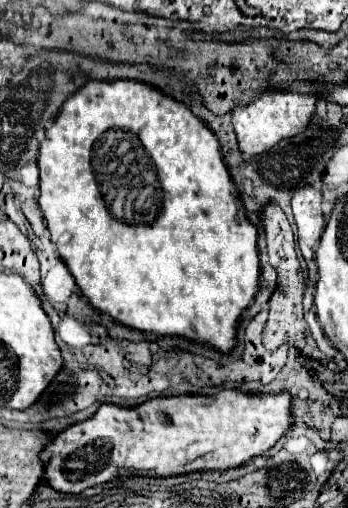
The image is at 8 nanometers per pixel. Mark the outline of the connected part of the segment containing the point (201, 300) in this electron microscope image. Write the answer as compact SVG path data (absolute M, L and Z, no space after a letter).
M87 80L69 100L47 128L47 136L39 146L39 206L47 220L51 240L55 242L61 260L69 266L79 290L89 302L107 312L113 320L137 328L143 332L155 332L163 336L185 336L195 342L209 344L221 352L229 352L235 346L237 318L243 308L249 306L259 286L259 254L257 254L257 230L249 222L239 192L229 176L229 170L219 152L217 136L201 122L185 104L173 100L161 90L139 80Z

